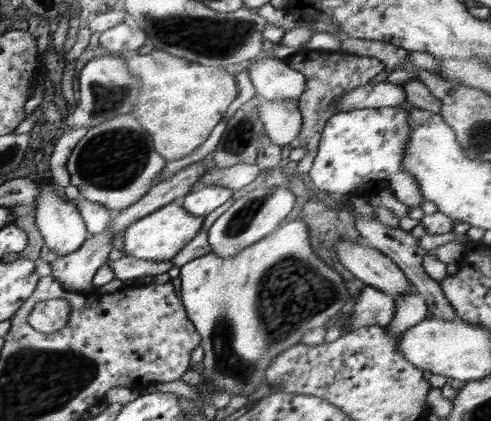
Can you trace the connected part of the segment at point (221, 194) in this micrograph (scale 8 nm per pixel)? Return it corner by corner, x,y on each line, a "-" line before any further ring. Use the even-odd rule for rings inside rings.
214,182
212,185
204,185
190,191
183,197
183,207
192,215
206,216
232,198
233,192
232,189

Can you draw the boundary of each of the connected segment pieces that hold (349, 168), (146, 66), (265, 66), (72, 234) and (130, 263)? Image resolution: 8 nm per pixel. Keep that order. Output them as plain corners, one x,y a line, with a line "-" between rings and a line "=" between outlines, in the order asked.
387,106
380,108
363,108
346,112
337,112
326,121
322,136
319,140
313,166
309,171
310,180
314,182
318,190
335,194
352,194
355,191
364,190
364,193
376,200
377,192
392,190
398,202
409,205
410,208
418,208
425,199
420,193
416,177
403,169
404,152
410,138
410,125
408,125
408,111
401,107
=
164,50
126,55
131,74
140,78
140,96
132,114
152,135
154,150
166,162
175,162
200,146
222,120
236,98
236,79
225,67
202,66
=
261,56
246,68
259,98
274,100
300,100
306,90
306,77
299,70
292,70
282,59
=
39,187
40,194
34,204
35,223
50,250
58,256
75,253
88,238
86,225
77,206
58,198
50,188
=
123,256
120,259
112,261
106,258
106,265
110,265
112,270
115,271
115,278
121,281
124,278
135,279
144,276
156,276
158,274
167,273
173,267
172,259
154,261
144,260
133,256

